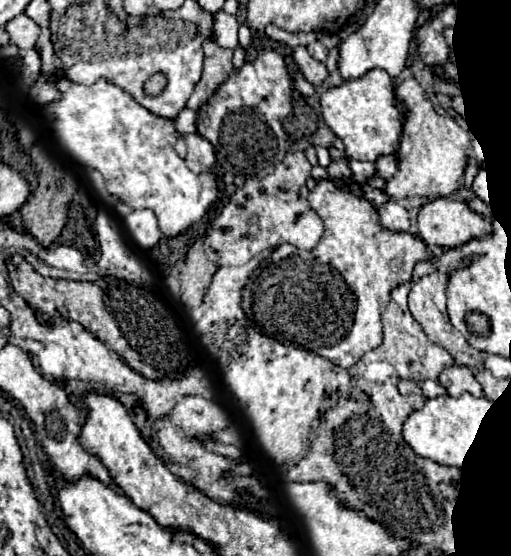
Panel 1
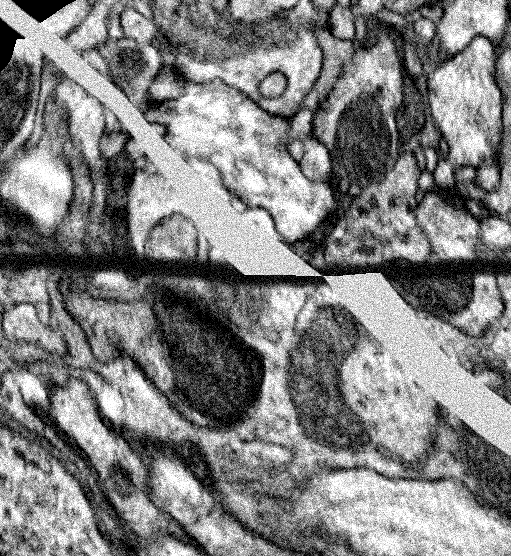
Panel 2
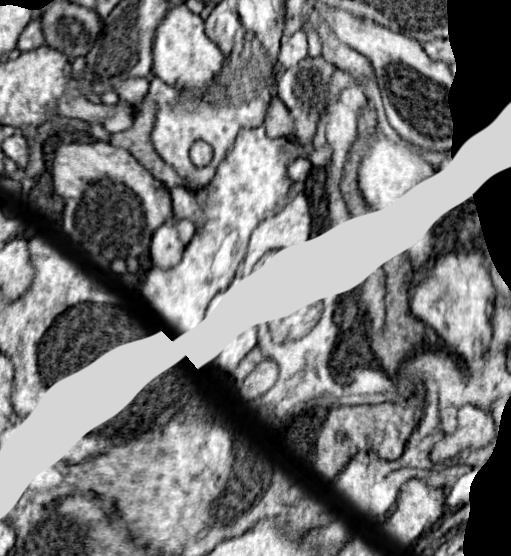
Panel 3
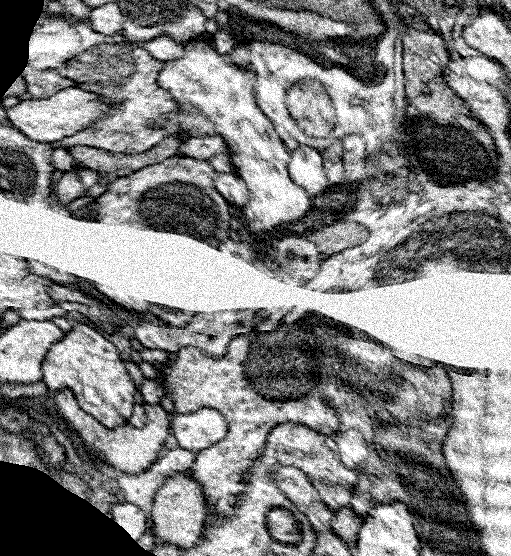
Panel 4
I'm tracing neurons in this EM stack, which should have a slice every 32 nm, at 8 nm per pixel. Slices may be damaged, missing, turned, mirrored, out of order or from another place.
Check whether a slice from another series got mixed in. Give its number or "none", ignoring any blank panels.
none

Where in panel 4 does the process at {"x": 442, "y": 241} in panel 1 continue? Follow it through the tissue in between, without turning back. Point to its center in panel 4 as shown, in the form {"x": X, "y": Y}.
{"x": 179, "y": 519}

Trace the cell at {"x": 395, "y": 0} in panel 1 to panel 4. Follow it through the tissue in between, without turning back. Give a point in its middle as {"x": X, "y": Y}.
{"x": 18, "y": 356}

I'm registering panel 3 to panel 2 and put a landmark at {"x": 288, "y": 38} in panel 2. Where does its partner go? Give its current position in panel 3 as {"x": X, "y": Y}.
{"x": 179, "y": 110}

